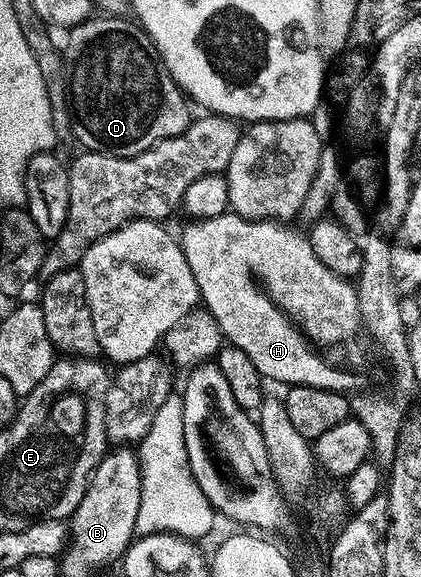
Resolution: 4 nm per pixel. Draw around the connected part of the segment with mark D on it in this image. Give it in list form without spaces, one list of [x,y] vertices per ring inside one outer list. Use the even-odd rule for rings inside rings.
[[[90,17],[68,28],[69,44],[65,49],[63,47],[68,74],[69,109],[76,142],[87,151],[131,157],[148,151],[159,141],[182,135],[191,122],[190,104],[177,82],[166,71],[149,34],[136,22],[128,23],[125,17],[97,18],[101,19]]]

